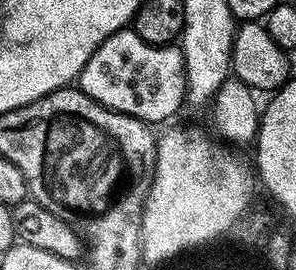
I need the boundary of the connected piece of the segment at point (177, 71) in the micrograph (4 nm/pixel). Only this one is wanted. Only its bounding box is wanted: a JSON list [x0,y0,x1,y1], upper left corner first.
[76,28,186,124]

